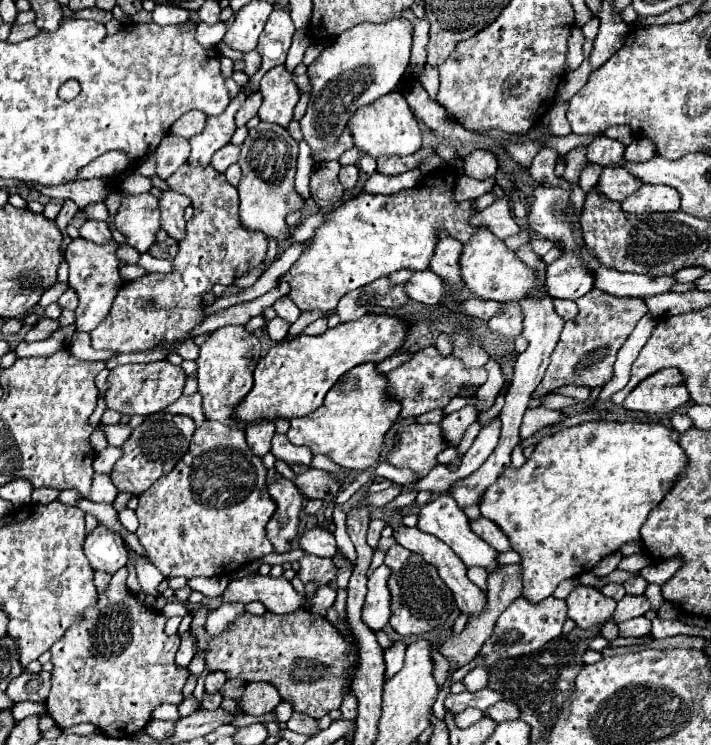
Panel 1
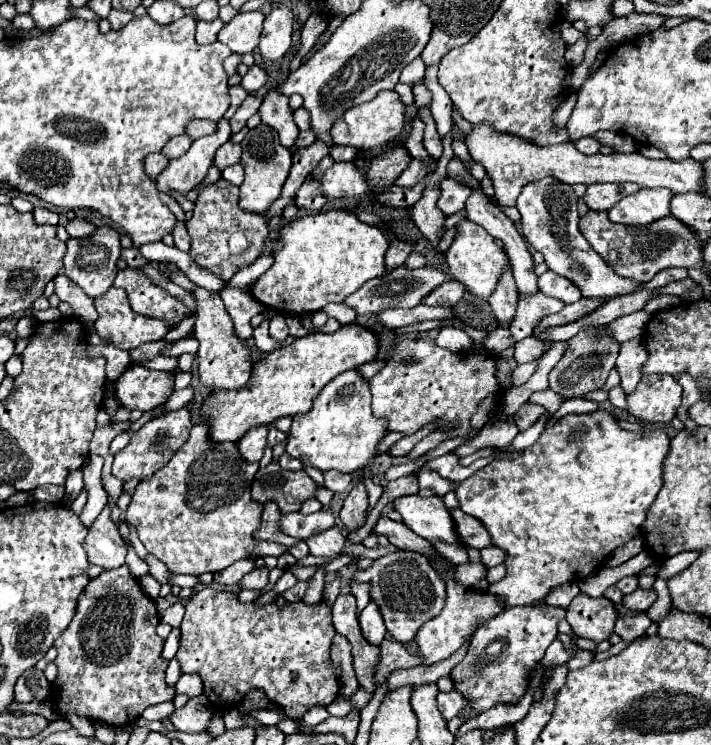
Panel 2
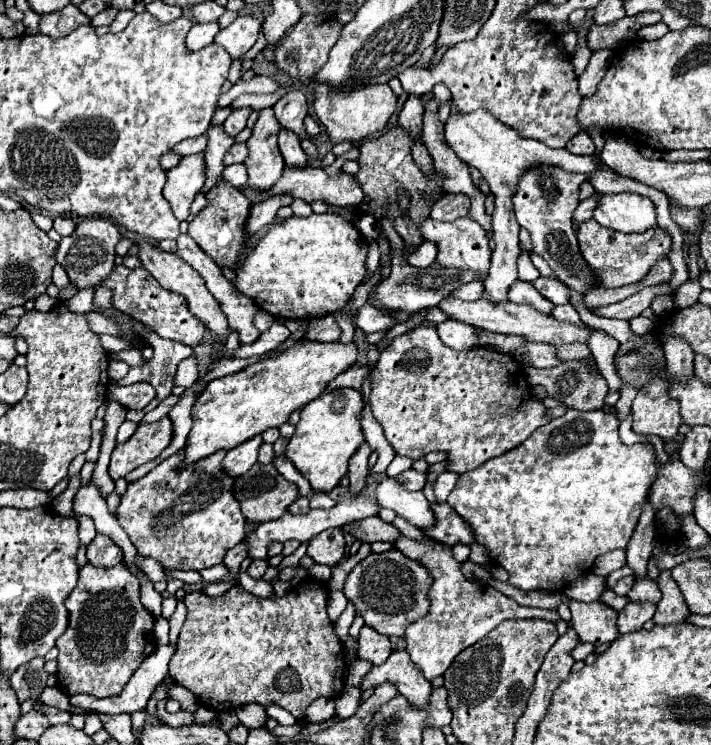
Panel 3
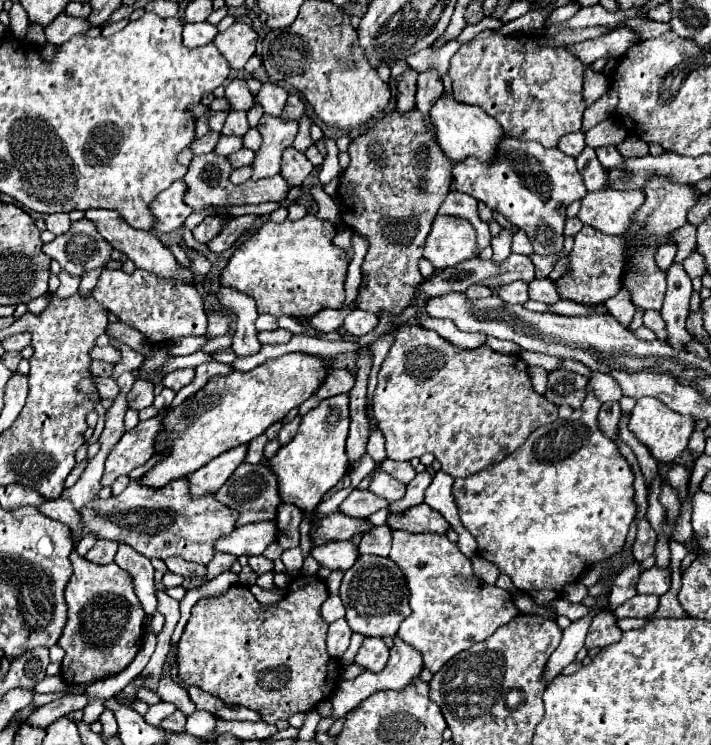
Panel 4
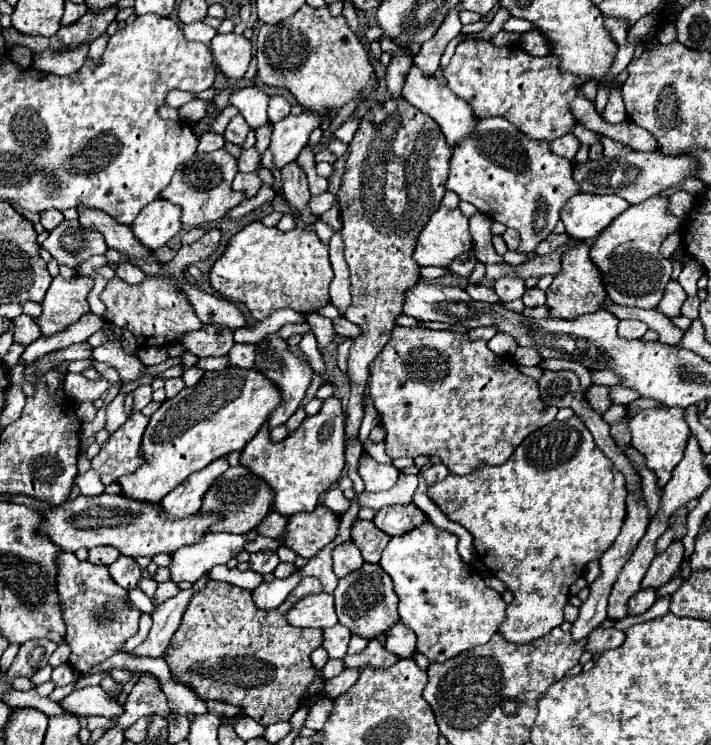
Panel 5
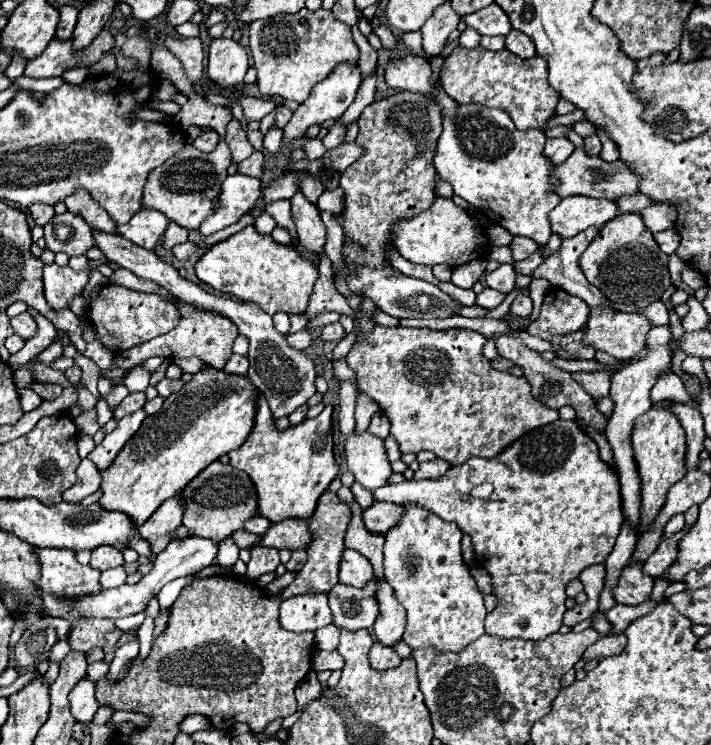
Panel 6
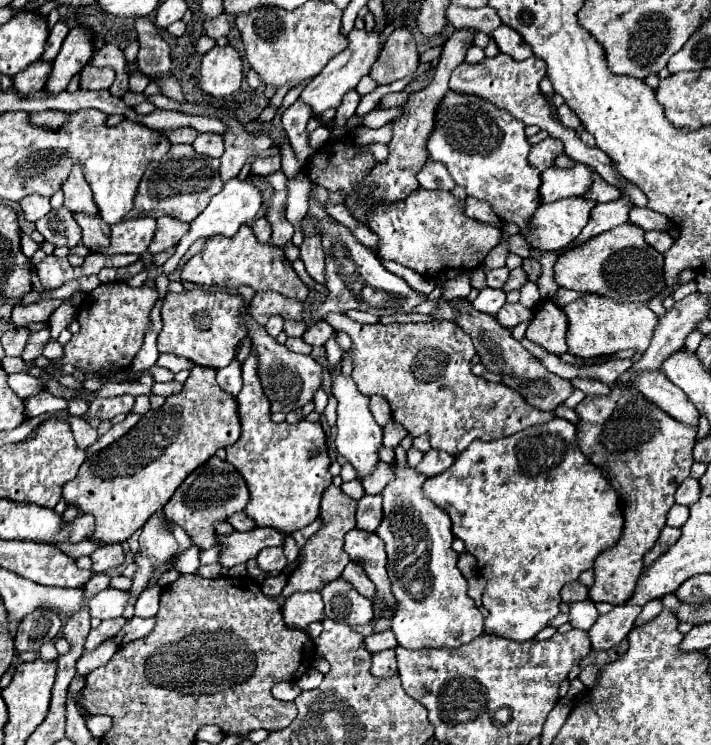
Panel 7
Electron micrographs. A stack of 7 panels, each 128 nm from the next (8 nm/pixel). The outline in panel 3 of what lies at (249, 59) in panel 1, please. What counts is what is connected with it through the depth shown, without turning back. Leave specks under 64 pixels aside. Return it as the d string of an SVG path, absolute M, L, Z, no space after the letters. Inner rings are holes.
M254 76L250 80L240 80L226 94L220 96L218 108L226 108L234 100L234 96L240 96L244 92L248 92L248 94L272 94L272 92L276 92L276 88L280 88L280 86L268 76Z

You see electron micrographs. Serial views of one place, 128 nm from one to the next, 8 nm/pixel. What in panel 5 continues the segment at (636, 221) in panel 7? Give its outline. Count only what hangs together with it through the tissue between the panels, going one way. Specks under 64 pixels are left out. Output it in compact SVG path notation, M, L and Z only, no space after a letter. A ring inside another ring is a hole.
M676 192L668 198L668 212L678 216L678 218L684 218L688 216L686 212L692 210L692 204L694 204L694 196L688 194L688 192Z

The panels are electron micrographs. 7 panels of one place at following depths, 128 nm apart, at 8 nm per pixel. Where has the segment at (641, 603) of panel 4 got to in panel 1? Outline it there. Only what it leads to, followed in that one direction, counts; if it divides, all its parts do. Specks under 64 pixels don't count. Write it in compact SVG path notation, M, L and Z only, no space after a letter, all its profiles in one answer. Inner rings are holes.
M632 618L632 620L624 620L618 624L620 636L624 638L640 638L650 634L650 620L648 618Z

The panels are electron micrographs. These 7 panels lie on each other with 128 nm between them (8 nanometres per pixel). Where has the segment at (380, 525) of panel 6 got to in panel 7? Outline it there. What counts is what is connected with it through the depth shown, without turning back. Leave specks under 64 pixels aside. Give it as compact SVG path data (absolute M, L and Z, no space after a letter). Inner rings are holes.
M362 496L356 508L356 528L374 532L382 522L382 496Z

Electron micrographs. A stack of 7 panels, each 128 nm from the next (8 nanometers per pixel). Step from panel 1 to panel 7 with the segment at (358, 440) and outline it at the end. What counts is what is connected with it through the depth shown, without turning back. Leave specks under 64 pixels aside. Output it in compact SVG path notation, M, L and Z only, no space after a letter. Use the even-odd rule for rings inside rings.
M250 346L250 356L240 362L240 366L244 388L236 400L242 432L236 444L226 448L226 460L242 474L250 490L250 502L244 508L248 518L252 518L260 528L268 526L282 534L292 534L318 518L322 492L332 484L326 436L318 422L312 424L308 420L300 420L296 424L274 424L270 420L266 396L256 376L258 356L254 346Z

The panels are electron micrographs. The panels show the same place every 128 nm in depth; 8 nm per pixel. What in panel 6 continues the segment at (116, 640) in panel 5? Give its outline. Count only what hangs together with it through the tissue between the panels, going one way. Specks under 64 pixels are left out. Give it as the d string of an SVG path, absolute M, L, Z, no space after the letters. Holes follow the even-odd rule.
M34 548L34 552L42 566L40 580L36 582L40 590L66 598L76 598L100 590L100 570L78 564L76 554L68 552L68 548ZM74 620L70 632L70 646L72 650L88 652L94 646L104 646L104 634L116 630L112 620Z

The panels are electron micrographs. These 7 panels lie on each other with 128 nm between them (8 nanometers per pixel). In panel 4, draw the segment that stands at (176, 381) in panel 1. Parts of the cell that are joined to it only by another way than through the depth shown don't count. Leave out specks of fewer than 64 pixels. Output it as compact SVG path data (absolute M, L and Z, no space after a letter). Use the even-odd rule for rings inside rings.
M96 376L94 382L98 386L100 398L112 398L114 400L118 396L118 384L112 378L108 378L108 376ZM136 380L130 394L128 394L128 404L134 410L142 410L150 406L154 400L154 384L150 380Z

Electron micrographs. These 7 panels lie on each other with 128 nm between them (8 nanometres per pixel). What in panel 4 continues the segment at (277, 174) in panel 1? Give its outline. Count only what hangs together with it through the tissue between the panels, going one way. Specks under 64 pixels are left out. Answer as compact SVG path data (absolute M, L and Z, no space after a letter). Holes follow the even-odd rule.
M234 78L234 80L230 80L230 82L226 84L226 94L224 94L224 98L226 98L230 104L230 111L238 111L241 110L241 108L248 110L248 108L252 108L252 104L254 104L254 98L252 98L252 94L250 94L250 90L248 90L248 84L246 84L244 80L238 80L238 78ZM264 114L258 124L258 132L262 134L264 142L252 164L252 170L254 170L252 180L270 178L280 172L282 154L286 148L292 146L298 134L298 122L284 120L284 118L272 118Z

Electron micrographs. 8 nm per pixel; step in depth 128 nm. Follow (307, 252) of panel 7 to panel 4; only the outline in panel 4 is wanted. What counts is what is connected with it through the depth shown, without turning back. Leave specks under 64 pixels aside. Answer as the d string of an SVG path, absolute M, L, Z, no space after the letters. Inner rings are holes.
M288 148L284 152L280 174L284 174L284 180L288 180L290 188L304 186L304 180L308 178L308 174L312 170L314 170L314 166L310 164L310 160L302 152L296 152L294 148Z

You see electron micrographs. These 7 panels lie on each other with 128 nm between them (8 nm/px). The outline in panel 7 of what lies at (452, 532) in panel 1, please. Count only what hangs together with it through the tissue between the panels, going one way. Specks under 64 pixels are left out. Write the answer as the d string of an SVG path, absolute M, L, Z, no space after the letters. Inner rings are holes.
M332 374L332 394L338 400L338 434L336 434L336 450L342 454L358 472L358 478L370 474L376 468L378 462L378 448L382 446L382 428L376 424L368 410L368 396L364 396L352 376L342 376L342 374Z

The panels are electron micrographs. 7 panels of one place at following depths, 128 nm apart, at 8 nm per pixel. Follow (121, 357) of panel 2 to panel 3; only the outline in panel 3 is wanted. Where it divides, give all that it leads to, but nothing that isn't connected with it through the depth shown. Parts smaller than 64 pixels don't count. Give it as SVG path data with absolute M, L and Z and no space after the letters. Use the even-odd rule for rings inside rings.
M110 360L110 364L108 364L108 376L110 376L112 380L122 380L122 378L128 374L128 370L130 370L130 366L128 366L126 362Z

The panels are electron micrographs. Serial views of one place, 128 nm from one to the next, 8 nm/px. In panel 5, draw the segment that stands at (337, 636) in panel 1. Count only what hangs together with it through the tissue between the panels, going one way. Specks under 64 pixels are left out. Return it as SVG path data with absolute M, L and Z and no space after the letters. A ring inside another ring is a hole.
M306 576L278 608L262 610L254 604L252 592L228 582L210 580L206 588L196 592L188 602L182 624L176 630L176 636L172 636L172 646L168 646L162 656L170 666L172 678L194 690L200 700L218 700L238 706L246 716L254 718L262 726L290 720L290 716L300 708L300 700L306 694L306 688L316 678L316 670L310 664L310 652L322 644L322 630L294 628L286 622L286 612L306 594L318 592L322 592L322 582L314 576Z

